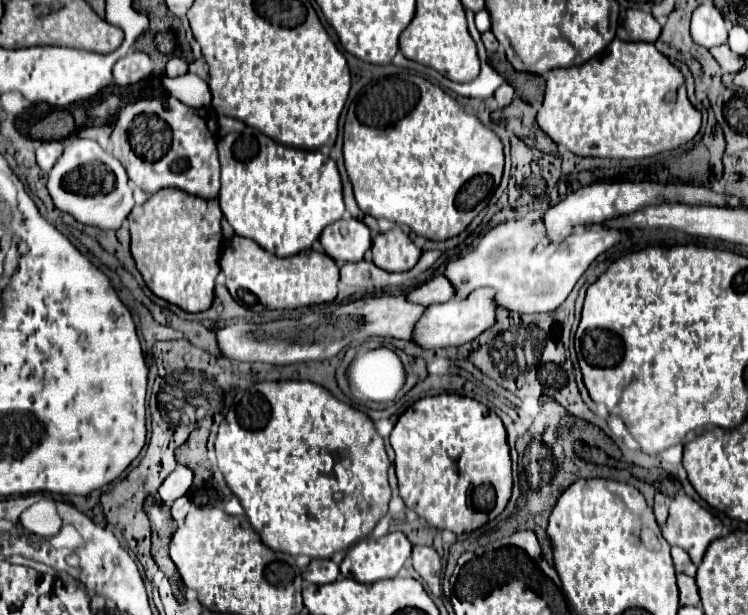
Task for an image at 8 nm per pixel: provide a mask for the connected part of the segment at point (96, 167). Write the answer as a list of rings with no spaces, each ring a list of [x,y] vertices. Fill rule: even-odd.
[[[70,136],[64,142],[64,152],[50,170],[46,188],[58,210],[68,212],[78,222],[100,230],[118,230],[134,208],[132,188],[128,186],[124,166],[112,154],[102,150],[98,142],[88,138]]]

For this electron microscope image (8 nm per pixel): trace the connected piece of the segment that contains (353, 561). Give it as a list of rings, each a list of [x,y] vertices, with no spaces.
[[[392,532],[382,538],[364,538],[354,544],[340,564],[340,576],[374,584],[394,578],[410,556],[410,542],[402,532]]]

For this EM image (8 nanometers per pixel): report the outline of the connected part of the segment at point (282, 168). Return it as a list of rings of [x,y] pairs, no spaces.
[[[256,128],[230,132],[218,140],[222,164],[220,208],[236,234],[256,240],[276,256],[292,256],[310,248],[320,232],[342,218],[342,182],[336,162],[322,152],[306,152],[276,144]]]

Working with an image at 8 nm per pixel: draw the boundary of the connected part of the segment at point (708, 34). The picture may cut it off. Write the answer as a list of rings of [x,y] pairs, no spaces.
[[[706,2],[698,6],[692,14],[692,40],[698,46],[714,48],[720,44],[726,44],[728,32],[724,26],[724,18],[716,10],[712,2]]]

